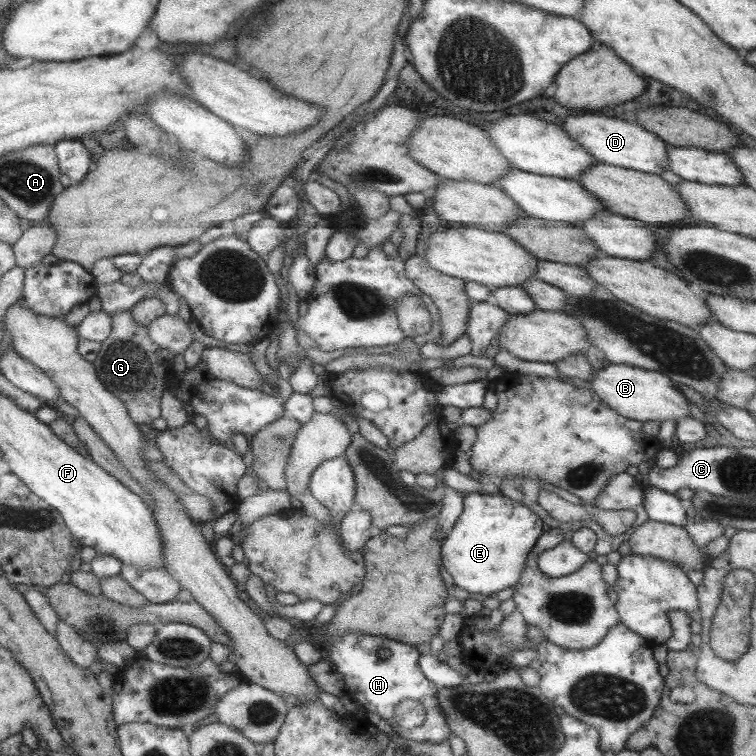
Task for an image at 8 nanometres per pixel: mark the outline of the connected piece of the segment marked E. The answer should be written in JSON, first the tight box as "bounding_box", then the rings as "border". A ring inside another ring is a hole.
{"bounding_box":[442,492,543,598],"border":[[[472,492],[464,497],[463,512],[454,524],[453,530],[445,536],[442,544],[442,564],[452,575],[455,586],[466,592],[479,593],[484,598],[498,593],[500,590],[515,586],[520,580],[527,563],[528,553],[543,534],[543,521],[528,506],[523,506],[500,494]]]}

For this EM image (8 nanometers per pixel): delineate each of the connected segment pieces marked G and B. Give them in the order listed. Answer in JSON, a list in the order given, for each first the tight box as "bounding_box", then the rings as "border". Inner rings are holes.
[{"bounding_box":[93,311,179,424],"border":[[[131,311],[112,315],[110,336],[101,342],[101,349],[93,361],[106,389],[126,404],[135,423],[149,424],[160,417],[160,398],[164,390],[172,390],[179,382],[174,370],[174,355],[168,348],[160,348],[149,336],[146,325],[136,323]]]},{"bounding_box":[590,363,690,422],"border":[[[610,363],[602,369],[595,369],[590,379],[592,390],[606,402],[612,410],[626,418],[640,422],[672,420],[678,422],[690,416],[690,400],[678,390],[678,386],[663,372],[640,369],[638,367]]]}]

